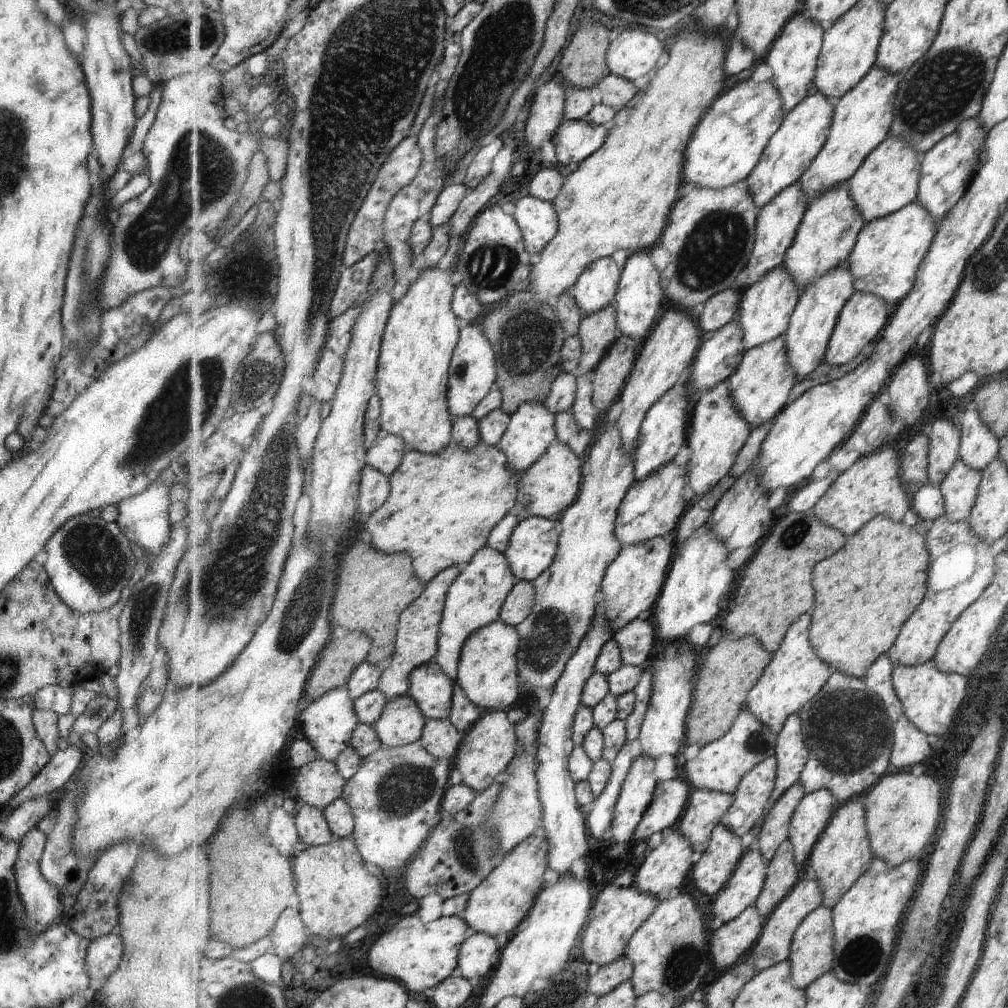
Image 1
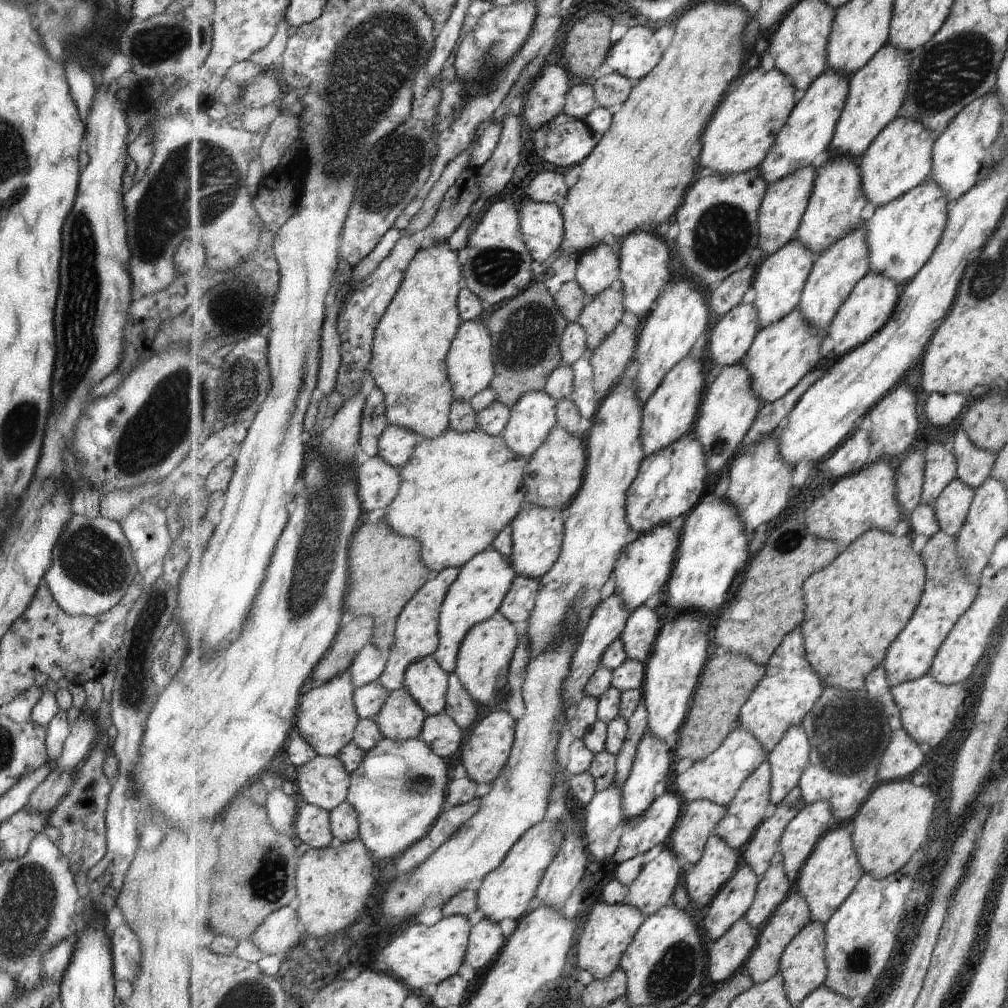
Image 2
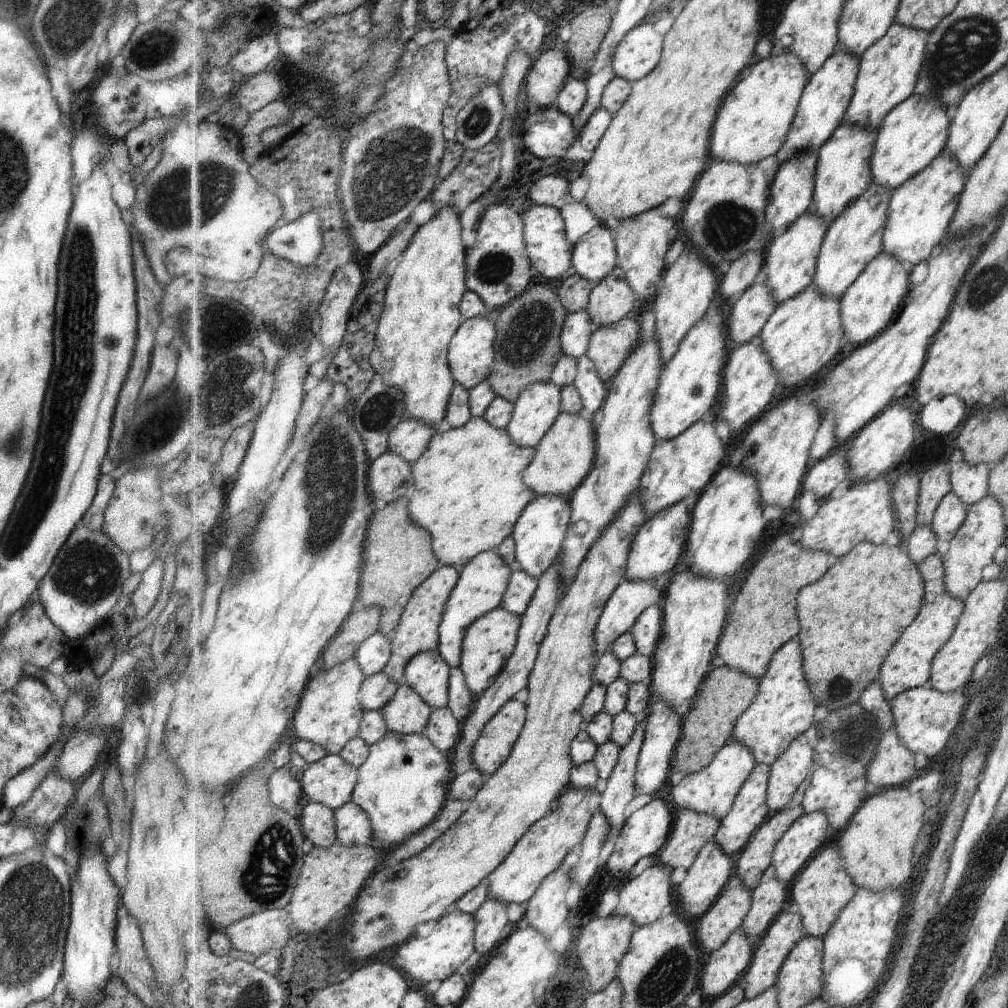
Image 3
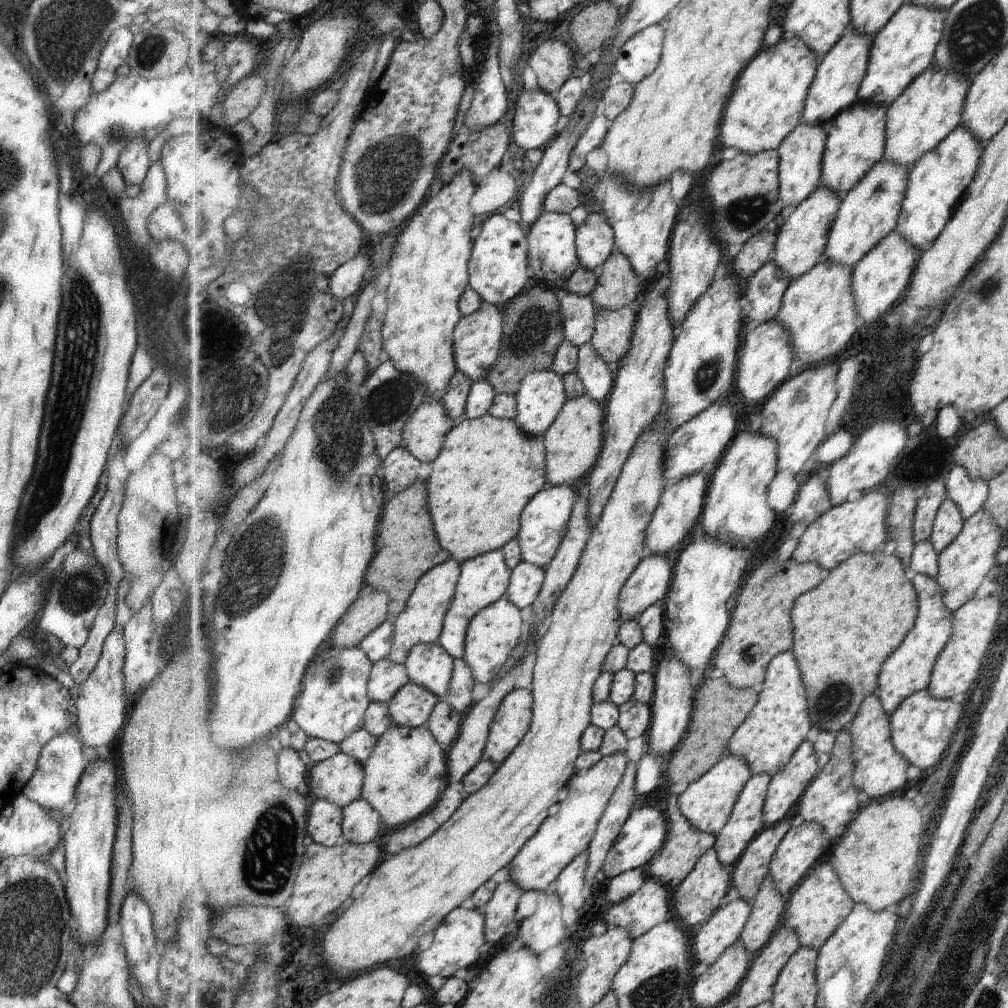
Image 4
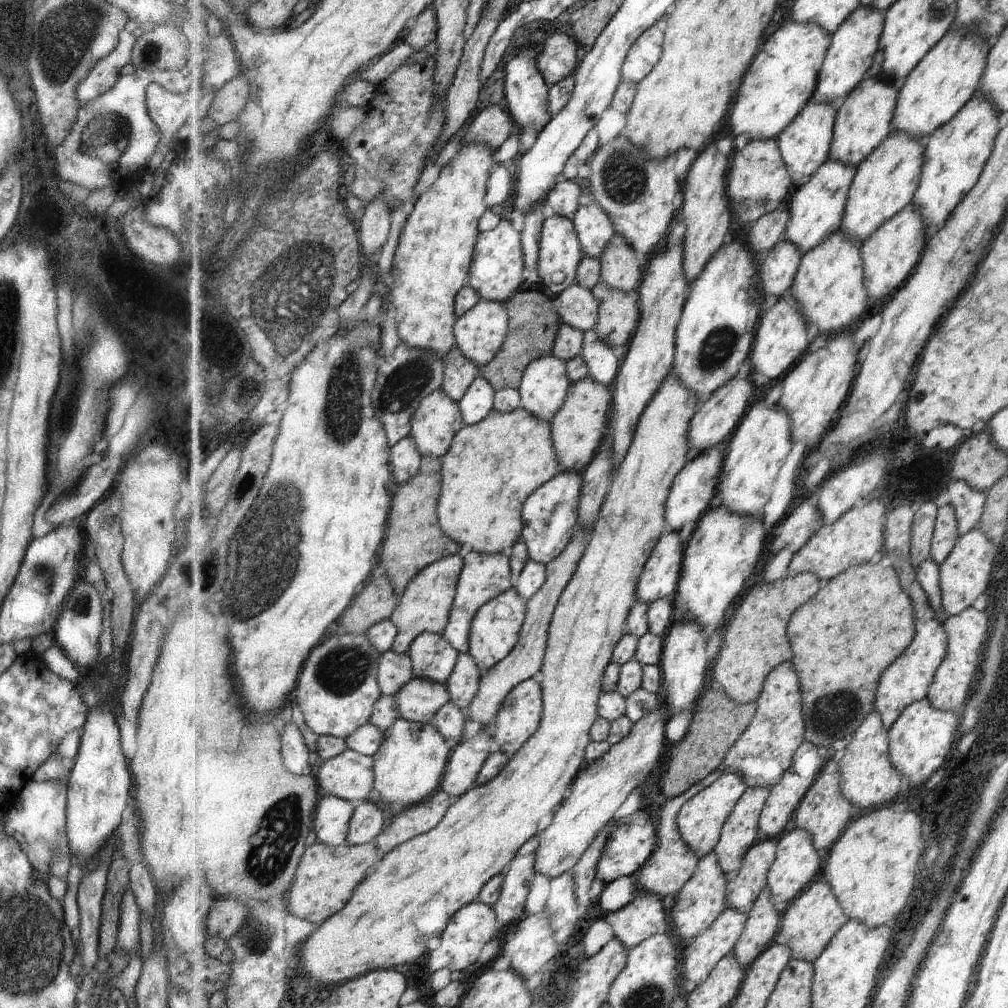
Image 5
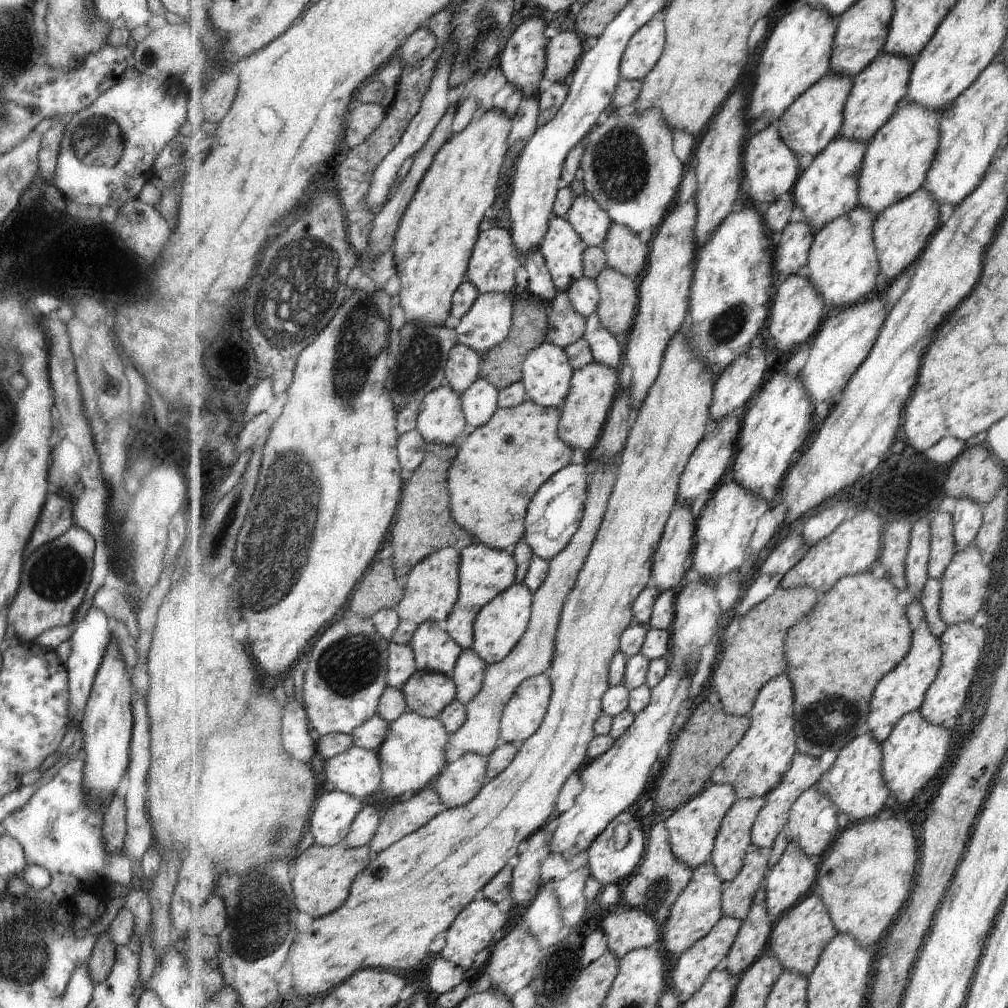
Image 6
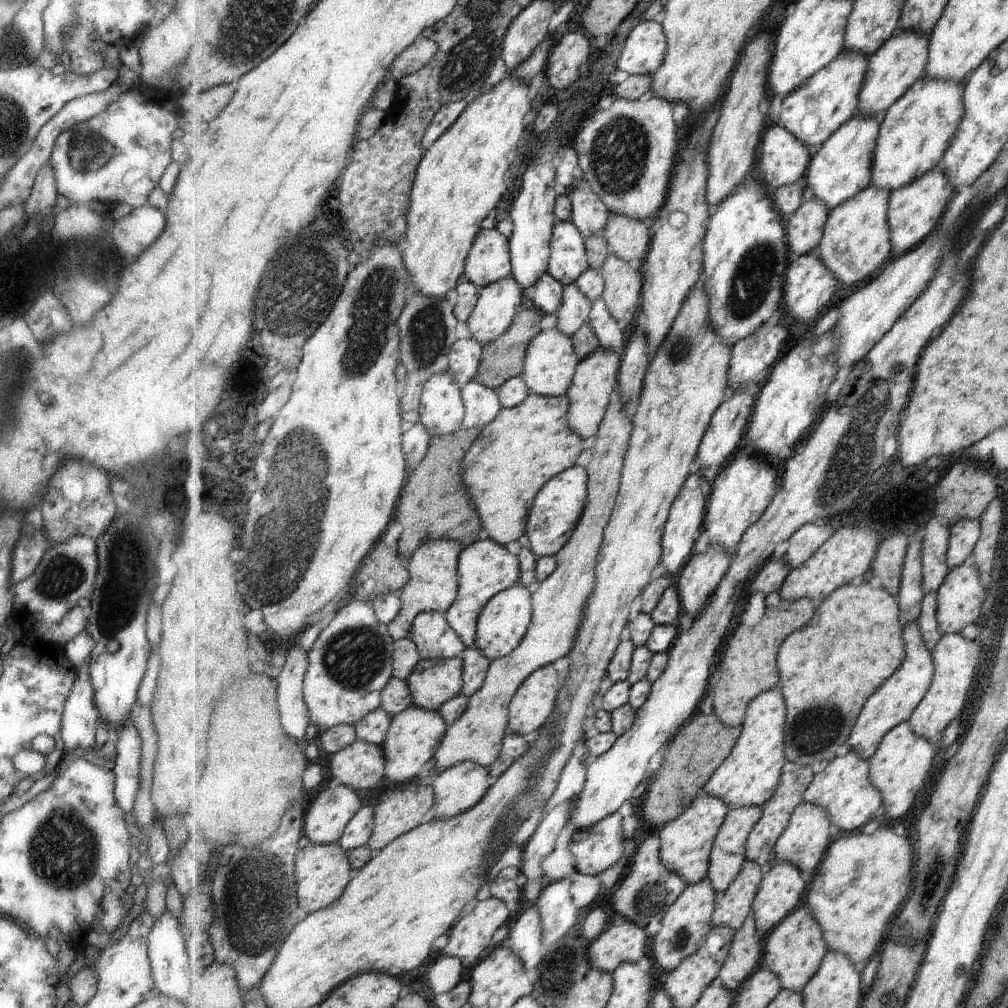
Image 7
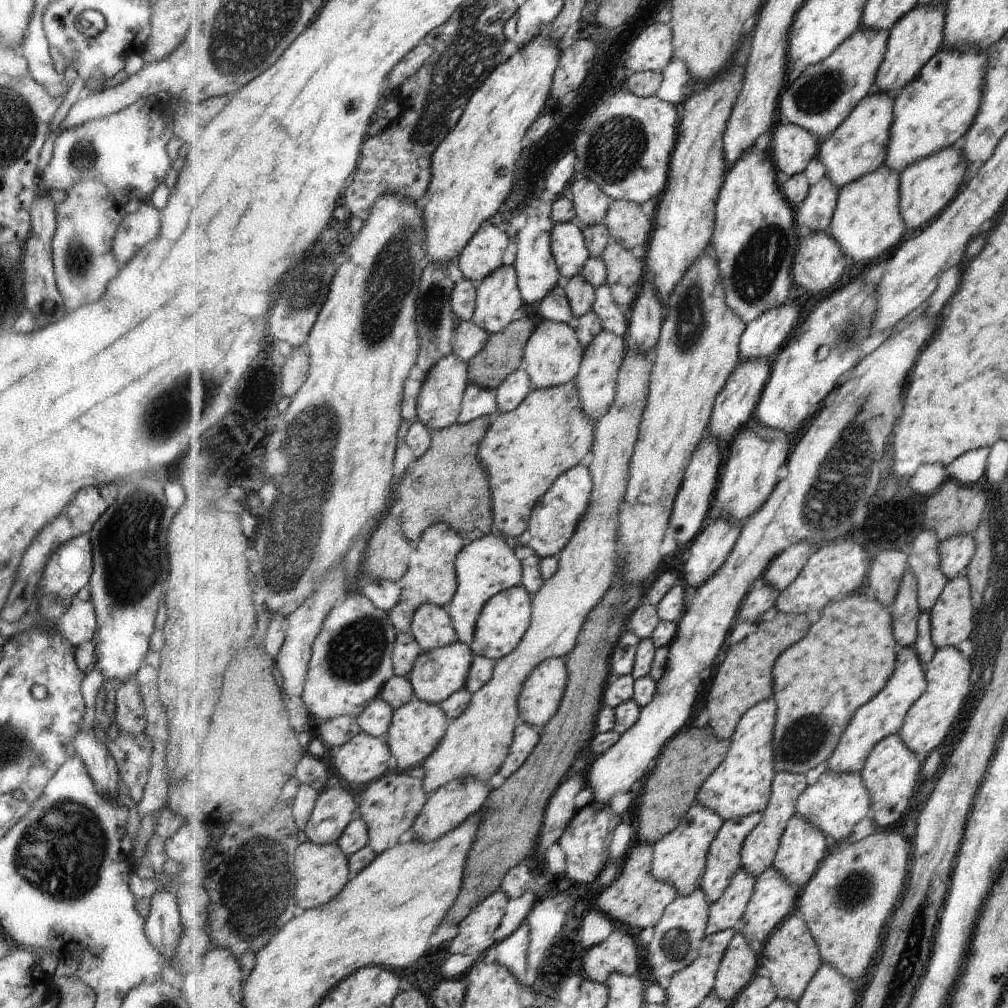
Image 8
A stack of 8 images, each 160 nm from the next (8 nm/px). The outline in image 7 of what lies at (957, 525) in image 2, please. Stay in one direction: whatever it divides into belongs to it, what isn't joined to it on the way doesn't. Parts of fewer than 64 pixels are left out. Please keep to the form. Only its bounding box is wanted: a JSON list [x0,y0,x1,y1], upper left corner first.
[922,516,951,594]

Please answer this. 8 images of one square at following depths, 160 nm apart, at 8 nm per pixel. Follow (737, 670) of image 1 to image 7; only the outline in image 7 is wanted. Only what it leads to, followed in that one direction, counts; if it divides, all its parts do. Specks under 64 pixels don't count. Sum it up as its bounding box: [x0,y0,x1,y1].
[643,713,742,827]

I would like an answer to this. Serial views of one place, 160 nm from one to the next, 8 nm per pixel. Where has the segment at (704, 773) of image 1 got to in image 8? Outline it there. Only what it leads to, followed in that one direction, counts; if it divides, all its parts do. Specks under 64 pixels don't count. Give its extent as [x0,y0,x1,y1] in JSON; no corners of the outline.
[652,803,724,896]

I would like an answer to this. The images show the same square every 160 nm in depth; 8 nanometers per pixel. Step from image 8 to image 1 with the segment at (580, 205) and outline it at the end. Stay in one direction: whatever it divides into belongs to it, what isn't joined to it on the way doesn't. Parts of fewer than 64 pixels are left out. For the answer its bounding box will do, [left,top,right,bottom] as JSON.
[568,257,621,315]

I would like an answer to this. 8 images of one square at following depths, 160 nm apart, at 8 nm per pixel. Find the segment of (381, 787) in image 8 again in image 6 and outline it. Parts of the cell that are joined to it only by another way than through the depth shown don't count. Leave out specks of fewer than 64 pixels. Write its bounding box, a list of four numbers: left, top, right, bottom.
[372,788,449,858]

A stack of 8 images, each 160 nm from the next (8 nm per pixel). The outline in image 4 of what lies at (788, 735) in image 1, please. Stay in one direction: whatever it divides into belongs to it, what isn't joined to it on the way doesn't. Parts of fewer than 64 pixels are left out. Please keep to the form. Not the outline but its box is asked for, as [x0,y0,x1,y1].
[764,739,821,826]

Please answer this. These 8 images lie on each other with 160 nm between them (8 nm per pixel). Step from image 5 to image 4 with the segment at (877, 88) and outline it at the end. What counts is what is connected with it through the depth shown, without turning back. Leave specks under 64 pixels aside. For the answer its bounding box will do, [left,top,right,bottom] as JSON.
[822,100,888,196]

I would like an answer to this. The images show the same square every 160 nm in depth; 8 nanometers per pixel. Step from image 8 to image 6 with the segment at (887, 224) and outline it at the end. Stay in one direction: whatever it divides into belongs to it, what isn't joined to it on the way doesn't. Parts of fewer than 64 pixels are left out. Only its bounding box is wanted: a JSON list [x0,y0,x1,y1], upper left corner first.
[802,206,882,312]

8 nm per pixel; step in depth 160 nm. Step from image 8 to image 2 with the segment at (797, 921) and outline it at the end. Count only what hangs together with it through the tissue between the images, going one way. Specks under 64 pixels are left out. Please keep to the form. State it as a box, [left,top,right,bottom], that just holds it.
[794,823,865,925]

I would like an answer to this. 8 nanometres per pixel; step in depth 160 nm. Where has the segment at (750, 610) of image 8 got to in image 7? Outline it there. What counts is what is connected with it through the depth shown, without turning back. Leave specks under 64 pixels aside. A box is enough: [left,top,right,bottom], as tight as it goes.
[748,556,791,594]

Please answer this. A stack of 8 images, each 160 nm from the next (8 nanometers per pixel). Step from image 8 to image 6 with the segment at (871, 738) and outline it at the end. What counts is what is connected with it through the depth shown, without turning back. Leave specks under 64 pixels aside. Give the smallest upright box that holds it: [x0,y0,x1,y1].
[868,601,943,744]

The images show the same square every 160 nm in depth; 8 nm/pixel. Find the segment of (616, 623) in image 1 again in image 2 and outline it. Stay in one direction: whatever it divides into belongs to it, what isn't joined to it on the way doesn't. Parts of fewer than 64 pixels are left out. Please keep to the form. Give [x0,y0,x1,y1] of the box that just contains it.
[614,525,680,610]

